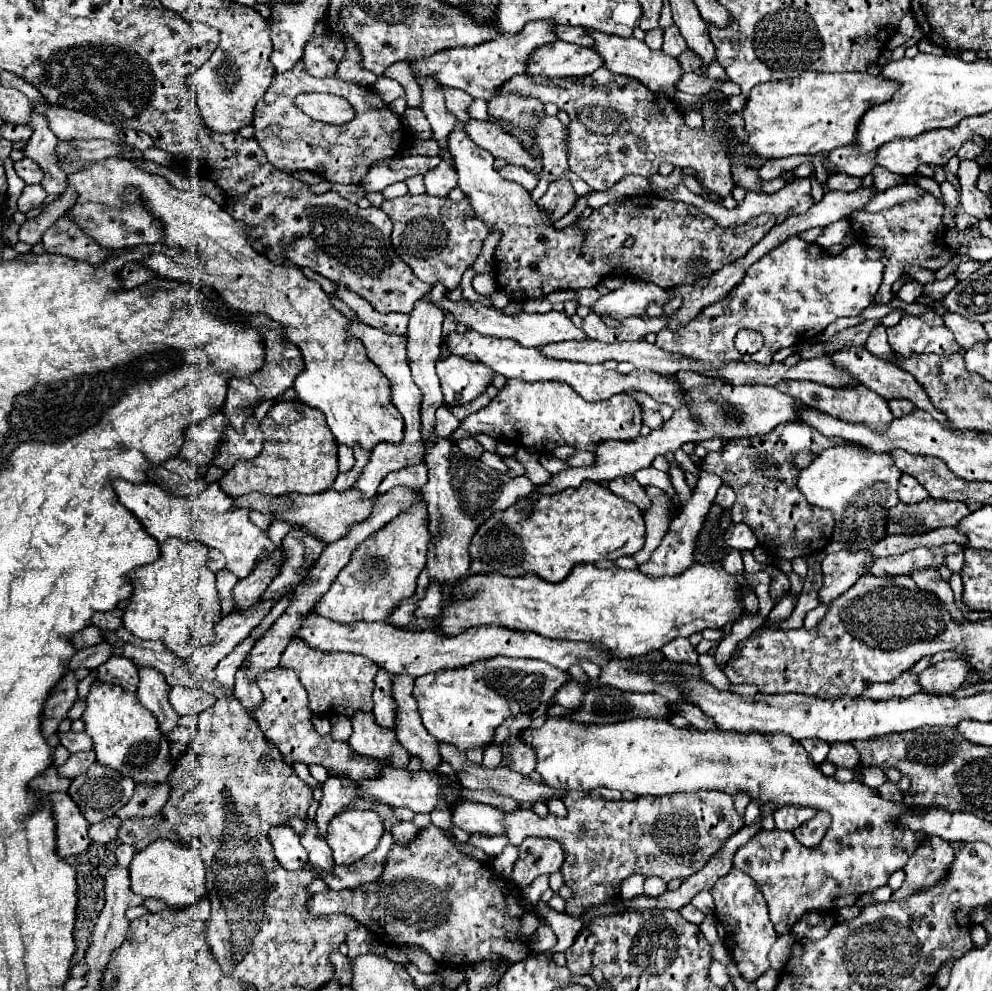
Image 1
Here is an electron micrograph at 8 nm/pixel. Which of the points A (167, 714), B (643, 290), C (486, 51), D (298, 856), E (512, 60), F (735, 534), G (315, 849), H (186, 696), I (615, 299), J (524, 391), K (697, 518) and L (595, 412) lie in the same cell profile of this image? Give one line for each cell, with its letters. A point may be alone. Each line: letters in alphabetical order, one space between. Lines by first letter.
A
B I
C E
D
F
G
H
J L
K

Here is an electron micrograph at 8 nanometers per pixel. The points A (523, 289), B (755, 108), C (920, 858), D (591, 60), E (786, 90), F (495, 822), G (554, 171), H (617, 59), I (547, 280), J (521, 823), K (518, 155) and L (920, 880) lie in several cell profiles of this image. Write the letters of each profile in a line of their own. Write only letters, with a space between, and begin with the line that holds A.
A I
B E
C L
D
F
G
H
J
K

